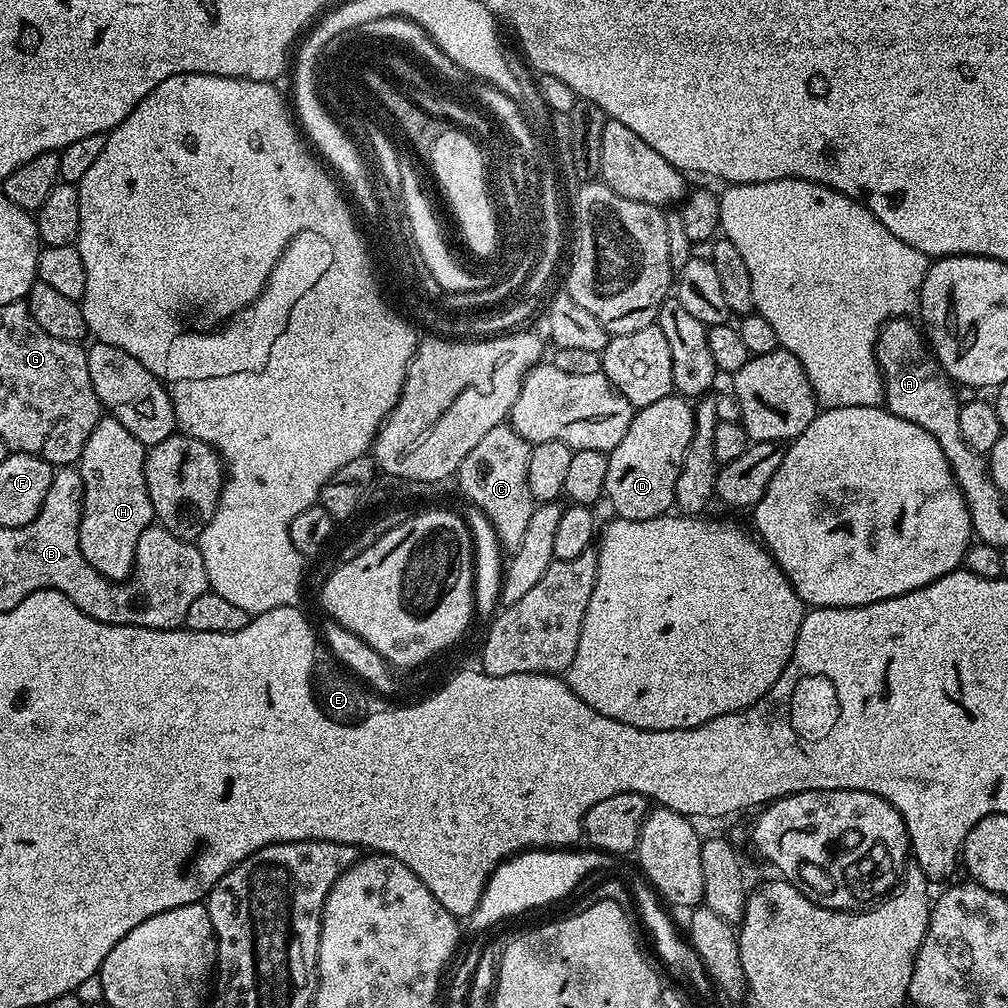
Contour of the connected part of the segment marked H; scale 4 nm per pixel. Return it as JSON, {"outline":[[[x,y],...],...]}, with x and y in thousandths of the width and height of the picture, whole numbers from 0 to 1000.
{"outline":[[[101,415],[93,423],[93,427],[87,433],[86,438],[83,439],[83,445],[77,457],[79,473],[83,479],[83,499],[79,510],[79,545],[85,554],[85,558],[93,566],[99,568],[107,577],[123,577],[128,574],[129,568],[132,566],[135,558],[135,543],[140,532],[147,523],[152,519],[153,509],[151,499],[149,498],[149,490],[145,482],[145,474],[143,473],[143,456],[145,453],[144,441],[137,438],[137,435],[133,435],[133,431],[129,431],[129,427],[125,427],[125,423],[121,423],[114,415]]]}

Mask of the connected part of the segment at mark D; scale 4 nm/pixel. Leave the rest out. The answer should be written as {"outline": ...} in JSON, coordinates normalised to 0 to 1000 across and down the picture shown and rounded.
{"outline":[[[674,391],[645,399],[628,412],[617,438],[602,449],[599,492],[614,515],[644,516],[660,511],[670,501],[675,463],[690,426],[690,409],[683,401]]]}

